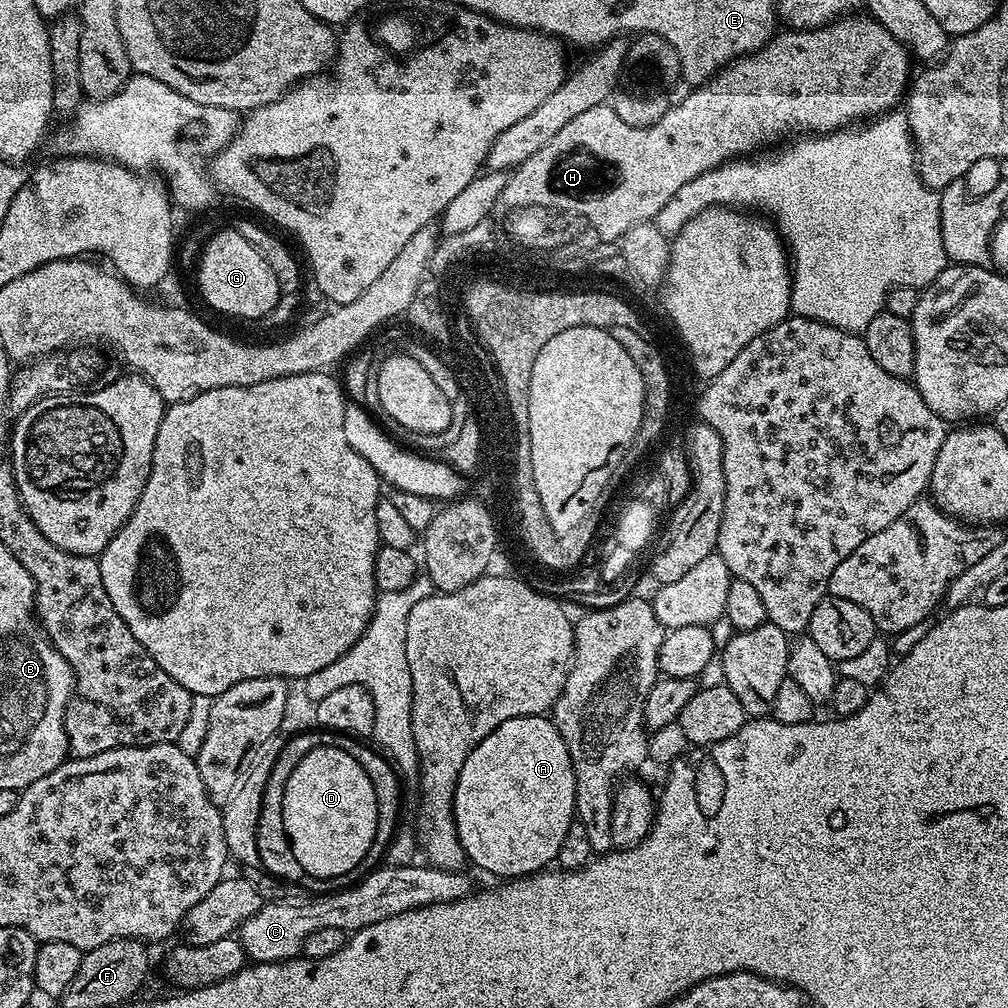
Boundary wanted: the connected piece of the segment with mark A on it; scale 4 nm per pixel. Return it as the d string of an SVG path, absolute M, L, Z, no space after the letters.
M547 715L543 716L523 716L522 718L510 718L498 726L462 762L462 770L458 774L458 782L454 790L452 799L452 817L456 820L456 833L462 842L462 850L469 861L472 860L484 872L489 872L496 878L519 878L521 876L531 876L533 872L547 869L555 861L558 850L562 850L562 842L566 838L566 830L574 823L576 814L576 779L574 778L574 766L570 762L570 750L566 750L566 742L562 742L562 734L558 734L555 724Z

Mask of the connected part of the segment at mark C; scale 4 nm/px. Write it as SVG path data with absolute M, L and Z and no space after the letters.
M424 862L380 866L353 888L344 888L341 892L332 892L329 896L320 896L305 904L265 902L256 914L240 924L238 939L245 957L257 964L295 960L303 953L306 938L310 938L314 930L333 929L351 934L366 926L374 926L374 922L382 922L382 918L406 914L406 910L454 902L472 895L474 885L466 873L464 870L450 872L445 868L433 868Z

